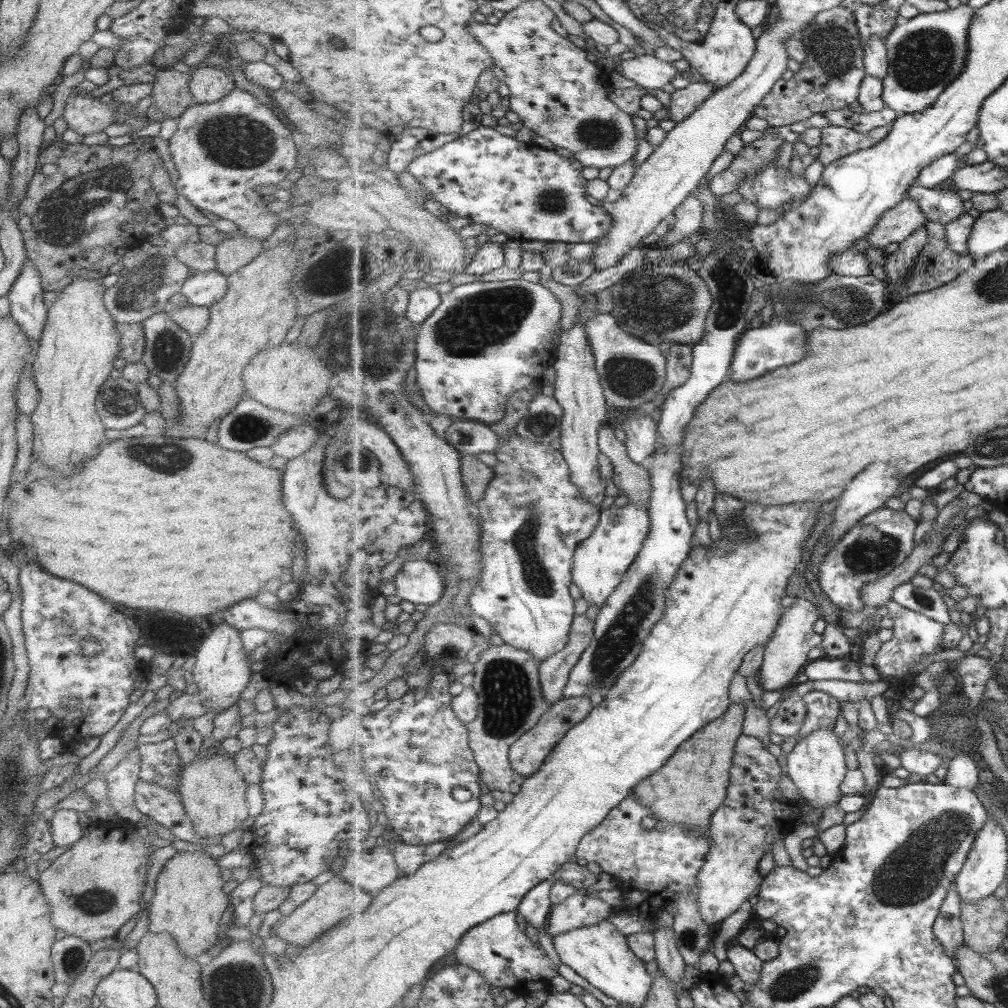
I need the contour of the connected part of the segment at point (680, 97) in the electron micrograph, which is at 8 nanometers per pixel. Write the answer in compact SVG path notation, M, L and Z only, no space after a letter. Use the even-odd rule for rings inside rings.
M697 77L687 88L675 89L668 108L671 120L676 123L683 122L683 119L691 116L716 89L712 82Z

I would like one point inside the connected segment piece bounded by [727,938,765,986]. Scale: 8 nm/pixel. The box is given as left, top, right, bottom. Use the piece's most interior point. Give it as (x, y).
(748, 967)

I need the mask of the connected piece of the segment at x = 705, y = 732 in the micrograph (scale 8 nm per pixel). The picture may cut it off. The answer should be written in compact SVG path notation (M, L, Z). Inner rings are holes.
M732 704L725 716L707 724L686 743L655 774L642 780L634 794L653 812L653 816L669 824L691 826L699 832L711 832L714 812L723 806L730 787L733 758L745 724L745 704Z

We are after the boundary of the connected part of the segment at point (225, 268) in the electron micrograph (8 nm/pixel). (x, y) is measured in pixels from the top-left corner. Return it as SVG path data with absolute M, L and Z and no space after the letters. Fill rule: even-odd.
M242 236L223 240L216 246L215 270L228 277L251 259L255 259L262 252L261 246L261 241Z

